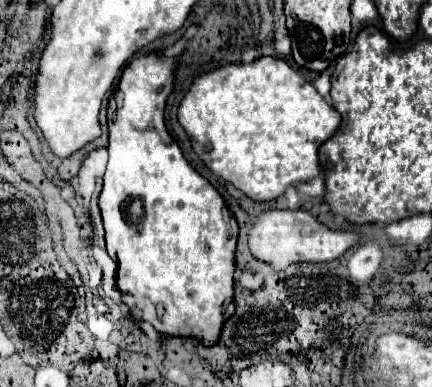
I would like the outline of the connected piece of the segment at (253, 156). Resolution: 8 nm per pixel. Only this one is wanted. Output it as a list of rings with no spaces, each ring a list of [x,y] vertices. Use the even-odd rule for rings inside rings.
[[[264,56],[250,64],[228,64],[198,76],[178,108],[178,122],[186,130],[194,152],[218,176],[234,184],[256,202],[280,198],[286,188],[322,176],[318,148],[334,136],[342,116],[322,98],[316,88],[292,70],[282,58]]]

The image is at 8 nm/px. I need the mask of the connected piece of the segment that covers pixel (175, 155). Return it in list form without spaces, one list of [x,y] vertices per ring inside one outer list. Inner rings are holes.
[[[150,52],[132,60],[122,72],[114,94],[116,114],[110,122],[108,168],[100,194],[100,210],[106,228],[108,254],[122,268],[116,272],[118,288],[124,304],[134,316],[150,322],[166,336],[192,336],[204,344],[214,344],[222,324],[234,314],[234,250],[238,238],[238,222],[228,210],[218,190],[202,178],[182,156],[182,150],[166,130],[164,108],[166,98],[174,88],[178,56],[164,58],[162,52]]]

